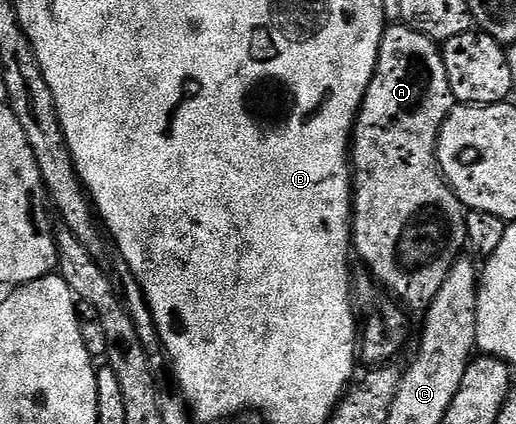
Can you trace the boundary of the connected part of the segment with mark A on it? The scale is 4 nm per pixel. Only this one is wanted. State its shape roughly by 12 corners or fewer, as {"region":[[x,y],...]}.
{"region":[[383,31],[355,116],[353,250],[426,308],[466,243],[440,47]]}

